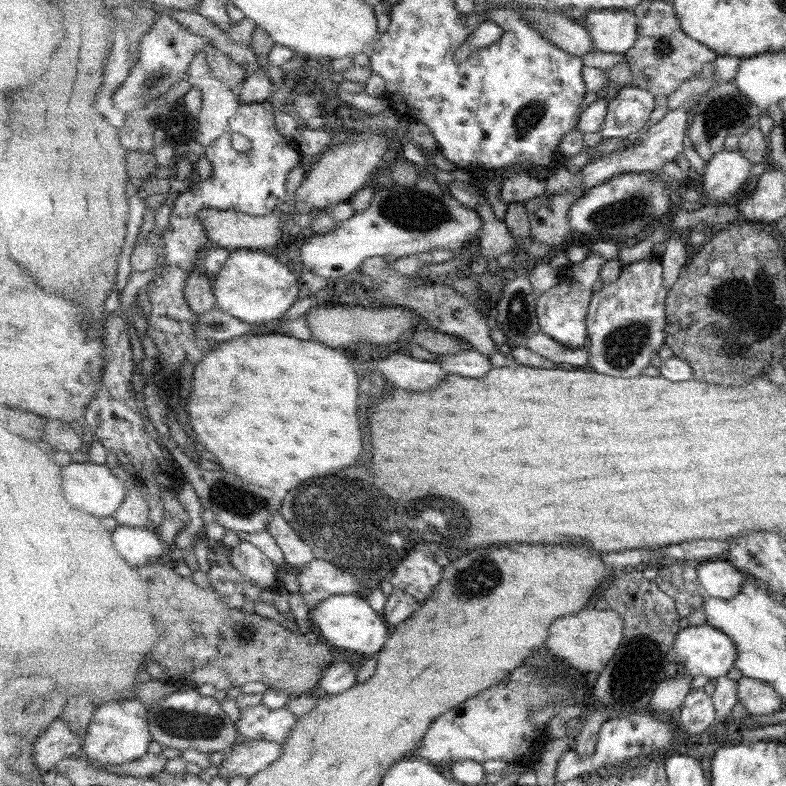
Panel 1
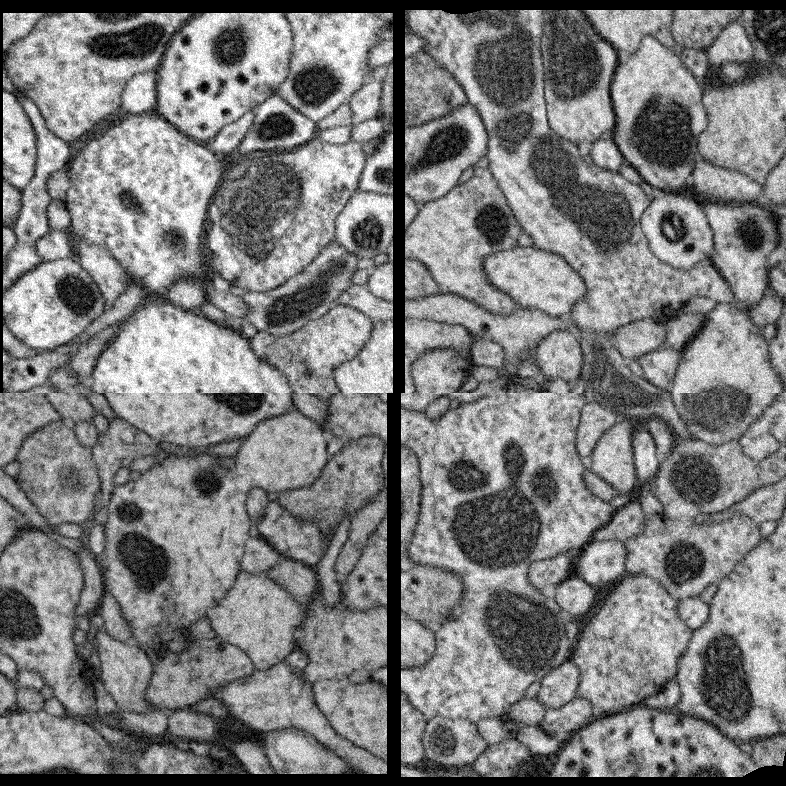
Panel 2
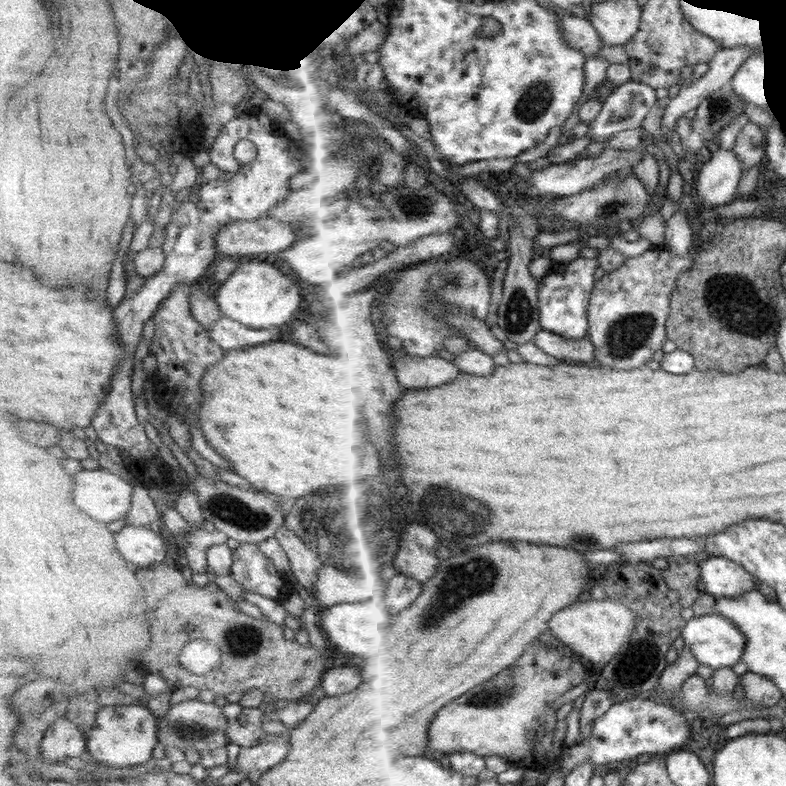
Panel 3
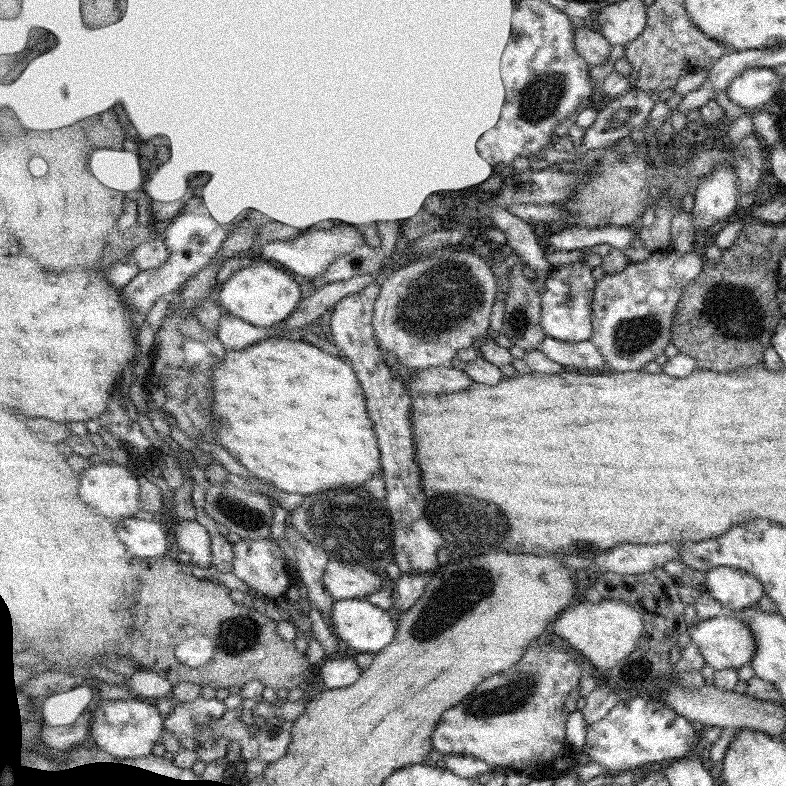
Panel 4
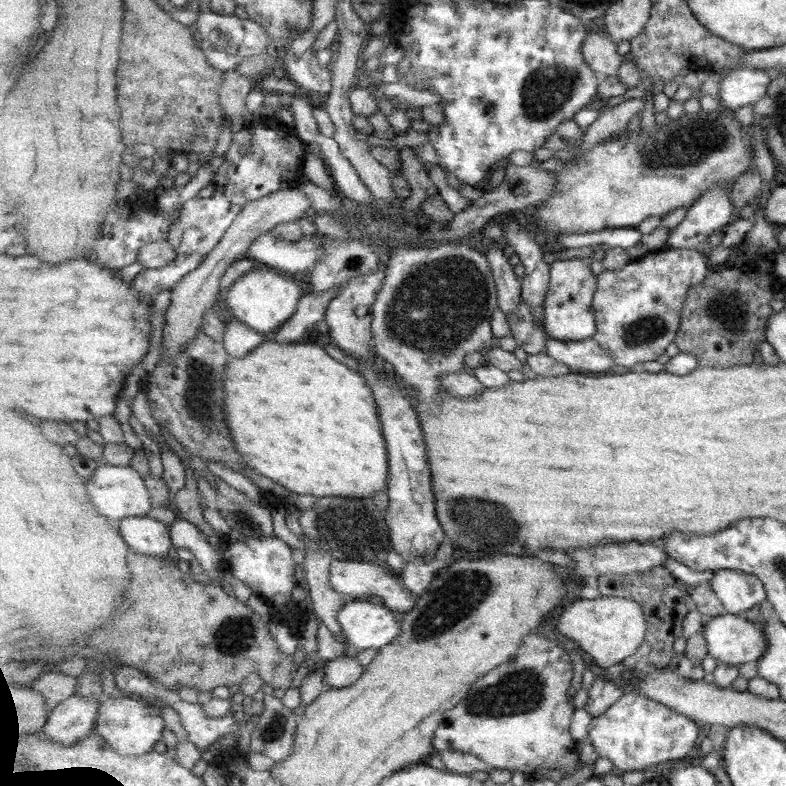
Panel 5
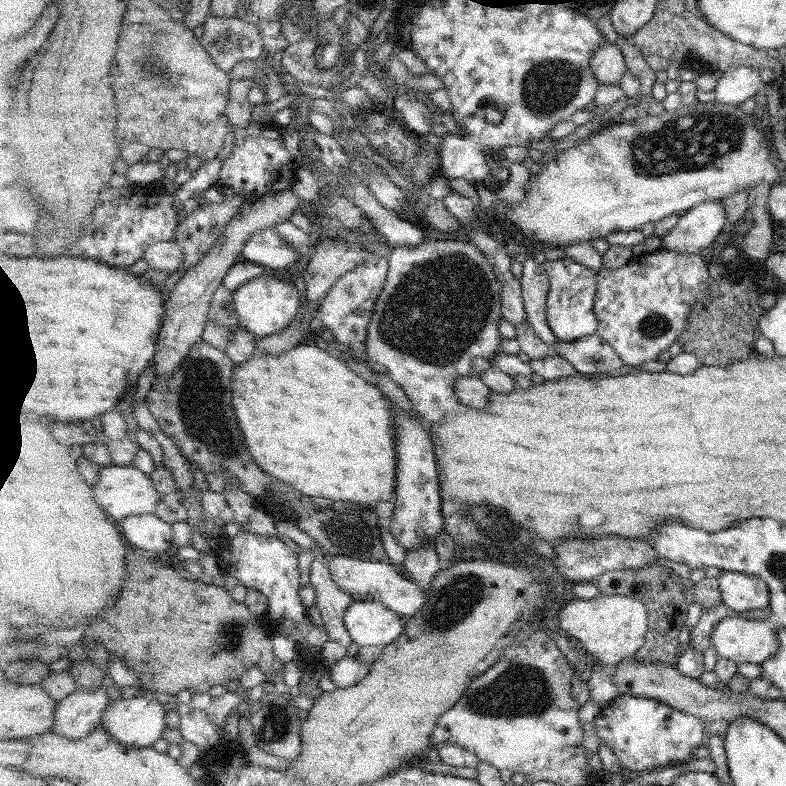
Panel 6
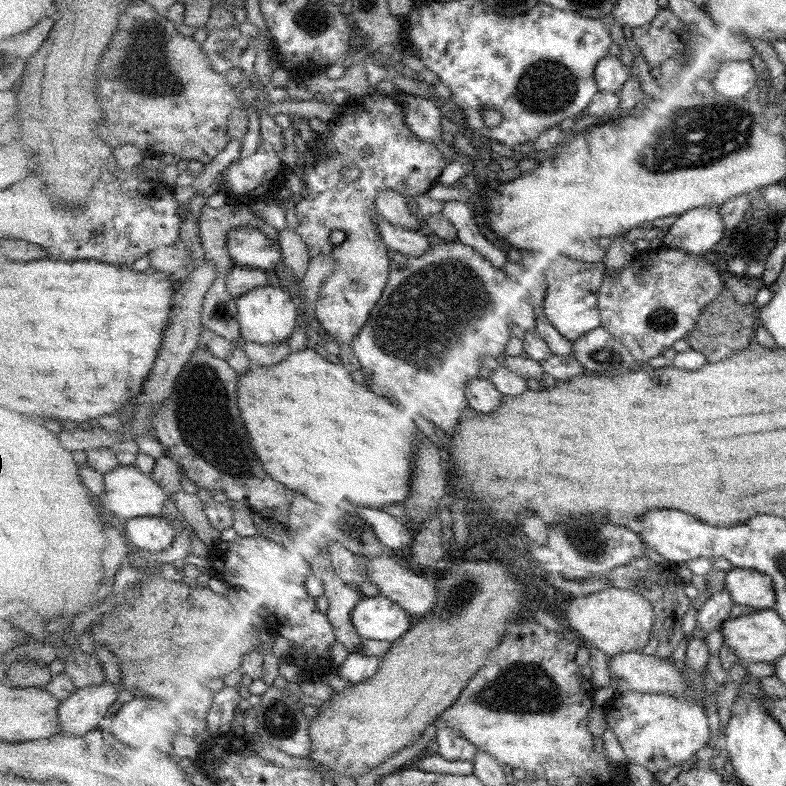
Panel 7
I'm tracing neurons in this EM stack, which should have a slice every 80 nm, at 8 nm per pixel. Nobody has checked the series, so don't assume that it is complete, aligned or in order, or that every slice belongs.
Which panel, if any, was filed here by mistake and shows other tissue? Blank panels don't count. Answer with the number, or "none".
2

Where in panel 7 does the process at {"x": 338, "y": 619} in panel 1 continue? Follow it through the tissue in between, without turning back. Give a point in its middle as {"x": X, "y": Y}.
{"x": 377, "y": 618}

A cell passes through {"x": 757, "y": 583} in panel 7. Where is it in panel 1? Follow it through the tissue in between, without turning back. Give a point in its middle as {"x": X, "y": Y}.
{"x": 721, "y": 579}

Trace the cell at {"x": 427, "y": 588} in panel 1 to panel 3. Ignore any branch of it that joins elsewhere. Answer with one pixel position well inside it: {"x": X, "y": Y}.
{"x": 418, "y": 558}

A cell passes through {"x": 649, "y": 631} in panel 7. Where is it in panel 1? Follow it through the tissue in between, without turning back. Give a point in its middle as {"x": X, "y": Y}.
{"x": 587, "y": 641}

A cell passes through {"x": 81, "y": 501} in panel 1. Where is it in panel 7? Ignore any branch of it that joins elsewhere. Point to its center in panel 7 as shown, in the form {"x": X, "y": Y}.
{"x": 129, "y": 494}

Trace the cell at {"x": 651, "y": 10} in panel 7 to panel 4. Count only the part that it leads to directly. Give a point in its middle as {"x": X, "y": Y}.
{"x": 622, "y": 24}

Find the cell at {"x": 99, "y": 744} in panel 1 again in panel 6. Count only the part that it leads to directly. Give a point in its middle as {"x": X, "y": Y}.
{"x": 137, "y": 723}

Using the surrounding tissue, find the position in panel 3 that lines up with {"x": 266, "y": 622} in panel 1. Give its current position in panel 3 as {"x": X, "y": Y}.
{"x": 267, "y": 628}

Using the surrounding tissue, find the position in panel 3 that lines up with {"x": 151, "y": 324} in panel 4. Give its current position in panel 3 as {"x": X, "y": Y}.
{"x": 152, "y": 330}

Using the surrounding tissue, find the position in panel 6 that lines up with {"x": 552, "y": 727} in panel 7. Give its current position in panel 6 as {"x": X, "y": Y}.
{"x": 549, "y": 731}

